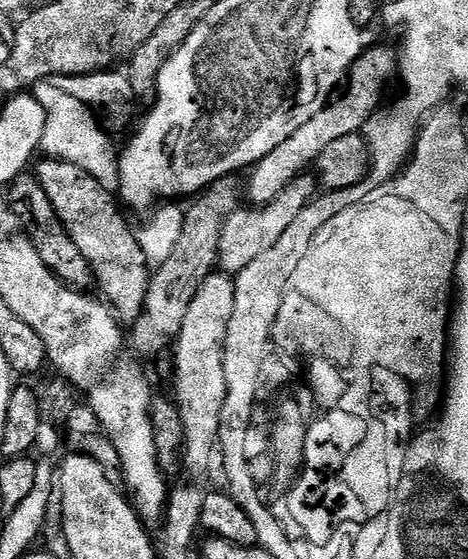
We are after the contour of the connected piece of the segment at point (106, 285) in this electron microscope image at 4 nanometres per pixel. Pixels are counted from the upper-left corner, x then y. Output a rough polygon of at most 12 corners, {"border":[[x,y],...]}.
{"border":[[76,163],[36,170],[105,304],[137,321],[152,266],[115,194]]}

